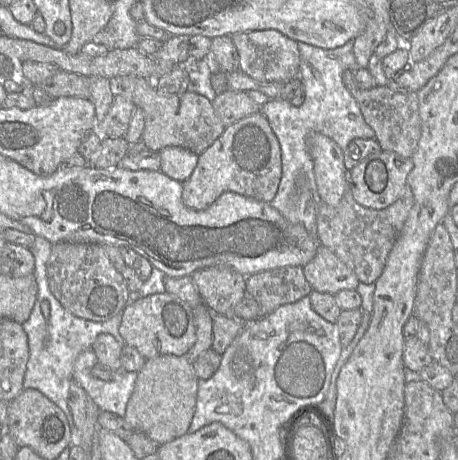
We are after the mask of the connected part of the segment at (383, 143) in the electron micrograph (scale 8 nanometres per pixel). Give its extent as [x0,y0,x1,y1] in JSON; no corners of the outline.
[342,70,421,158]

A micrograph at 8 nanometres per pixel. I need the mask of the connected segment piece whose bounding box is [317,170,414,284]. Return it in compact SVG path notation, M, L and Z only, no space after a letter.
M350 170L348 171L348 188L345 190L339 204L337 206L330 206L322 201L318 207L317 238L321 245L333 251L336 256L356 274L359 282L371 284L375 283L383 272L388 255L413 207L414 196L408 185L402 196L387 208L381 210L367 208L354 200L349 186L349 172Z

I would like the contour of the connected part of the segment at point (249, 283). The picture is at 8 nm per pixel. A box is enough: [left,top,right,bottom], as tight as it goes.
[246,266,312,316]

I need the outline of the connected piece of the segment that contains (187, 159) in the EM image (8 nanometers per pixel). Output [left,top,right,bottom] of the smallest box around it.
[159,146,199,182]

